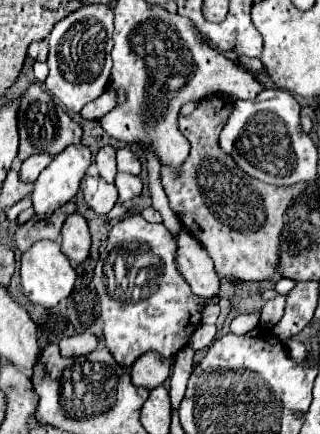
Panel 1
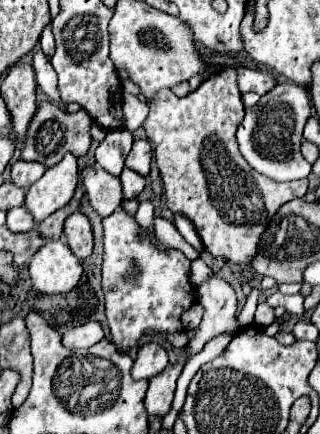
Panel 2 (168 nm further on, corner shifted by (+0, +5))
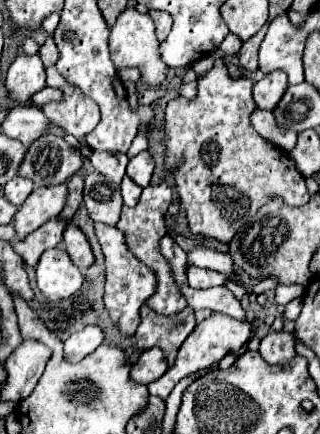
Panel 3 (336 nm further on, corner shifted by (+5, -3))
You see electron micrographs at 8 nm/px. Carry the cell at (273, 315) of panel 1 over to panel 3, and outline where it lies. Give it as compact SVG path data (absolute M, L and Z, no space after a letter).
M278 286L278 288L276 288L276 302L284 306L284 304L288 304L290 300L302 296L302 292L304 292L302 286Z

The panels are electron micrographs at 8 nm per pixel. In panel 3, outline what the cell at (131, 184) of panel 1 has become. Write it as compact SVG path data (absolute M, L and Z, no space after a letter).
M124 176L120 188L122 188L122 198L124 198L124 204L126 204L126 206L134 206L134 204L138 204L140 194L142 194L142 188L140 188L138 184L134 184L128 176Z

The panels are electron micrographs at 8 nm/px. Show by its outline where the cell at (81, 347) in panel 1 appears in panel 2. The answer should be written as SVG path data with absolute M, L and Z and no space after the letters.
M87 322L83 326L71 328L69 332L63 334L63 346L67 350L81 350L81 348L91 348L99 340L103 340L103 328L99 322Z

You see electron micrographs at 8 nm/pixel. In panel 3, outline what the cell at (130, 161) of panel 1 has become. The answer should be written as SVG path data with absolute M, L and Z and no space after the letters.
M140 152L136 154L130 162L128 162L128 168L126 168L126 176L130 180L134 180L138 186L146 188L150 184L150 178L152 178L152 170L154 170L154 160L150 156L150 152Z

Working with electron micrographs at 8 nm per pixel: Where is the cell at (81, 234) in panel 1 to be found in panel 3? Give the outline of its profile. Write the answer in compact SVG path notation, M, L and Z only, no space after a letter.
M72 222L64 230L64 250L80 270L86 270L88 266L94 264L94 256L84 232Z

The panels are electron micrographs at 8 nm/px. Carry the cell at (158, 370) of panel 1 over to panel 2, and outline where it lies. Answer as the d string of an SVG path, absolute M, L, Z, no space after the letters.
M149 342L145 346L139 348L135 364L133 364L133 378L135 380L151 380L153 376L157 376L165 366L169 364L167 360L167 352L159 342Z

